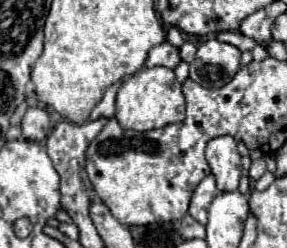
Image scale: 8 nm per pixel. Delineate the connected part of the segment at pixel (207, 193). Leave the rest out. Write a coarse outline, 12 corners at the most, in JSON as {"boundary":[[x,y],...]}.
{"boundary":[[208,175],[190,201],[190,215],[206,225],[208,207],[218,195]]}

